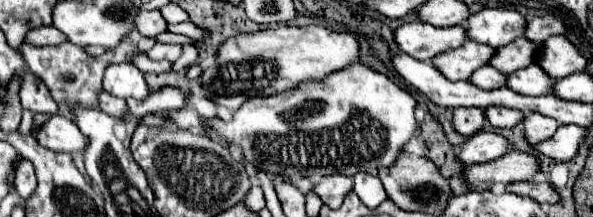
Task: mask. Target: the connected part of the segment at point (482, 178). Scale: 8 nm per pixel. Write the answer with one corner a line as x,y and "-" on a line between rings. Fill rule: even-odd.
511,150
509,154
485,162
481,166
467,166
465,178
471,190
489,190
493,184
511,184
517,180
533,180
541,172
541,160
535,154

